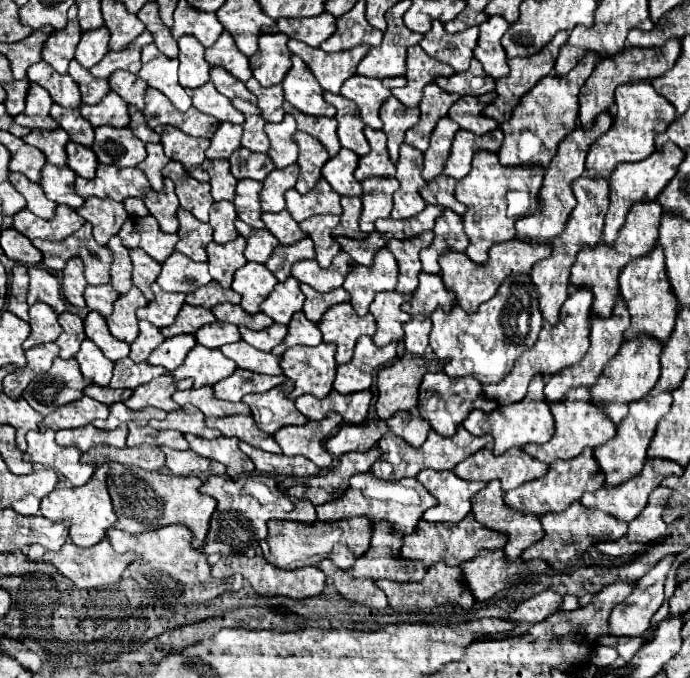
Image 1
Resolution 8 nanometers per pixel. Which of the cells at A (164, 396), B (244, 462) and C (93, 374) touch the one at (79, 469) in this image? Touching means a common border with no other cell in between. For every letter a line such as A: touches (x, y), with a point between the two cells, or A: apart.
A: apart
B: apart
C: apart

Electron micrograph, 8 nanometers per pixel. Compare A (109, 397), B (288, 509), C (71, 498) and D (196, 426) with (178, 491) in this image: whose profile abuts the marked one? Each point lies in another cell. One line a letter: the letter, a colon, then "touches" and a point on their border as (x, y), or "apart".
A: apart
B: touches (208, 522)
C: touches (115, 515)
D: apart

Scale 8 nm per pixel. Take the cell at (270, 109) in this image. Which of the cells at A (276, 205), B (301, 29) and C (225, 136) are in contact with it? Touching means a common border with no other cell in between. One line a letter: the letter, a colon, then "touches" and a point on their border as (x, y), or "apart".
A: apart
B: apart
C: apart

